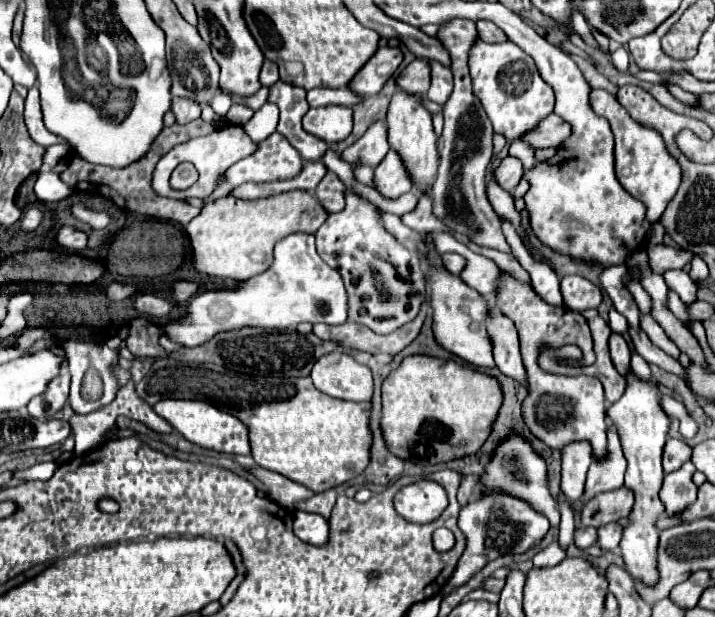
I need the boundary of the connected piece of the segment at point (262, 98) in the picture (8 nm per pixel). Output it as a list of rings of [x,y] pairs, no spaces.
[[[262,86],[258,92],[256,92],[254,95],[250,95],[248,99],[240,99],[238,95],[232,95],[232,93],[224,91],[224,89],[218,89],[218,91],[220,91],[220,93],[226,93],[226,95],[230,95],[230,97],[232,97],[232,103],[240,103],[240,105],[246,105],[246,107],[250,107],[252,111],[257,111],[267,102],[269,88]]]

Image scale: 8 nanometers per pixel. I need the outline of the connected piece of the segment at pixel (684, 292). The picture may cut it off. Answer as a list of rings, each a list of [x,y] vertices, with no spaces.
[[[672,269],[672,271],[664,271],[664,281],[668,283],[668,289],[676,291],[682,299],[682,303],[690,305],[696,301],[696,283],[690,279],[688,273],[684,273],[682,269]]]

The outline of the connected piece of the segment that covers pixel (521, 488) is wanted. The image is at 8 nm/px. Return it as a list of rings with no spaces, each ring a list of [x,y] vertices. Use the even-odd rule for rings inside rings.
[[[512,435],[510,439],[506,439],[504,443],[498,445],[492,461],[486,467],[486,475],[480,479],[480,491],[482,493],[486,493],[486,491],[506,491],[510,495],[526,499],[536,511],[544,513],[550,519],[552,527],[559,526],[560,509],[558,509],[558,503],[552,499],[552,495],[548,491],[546,463],[538,453],[534,453],[532,445],[520,435]]]

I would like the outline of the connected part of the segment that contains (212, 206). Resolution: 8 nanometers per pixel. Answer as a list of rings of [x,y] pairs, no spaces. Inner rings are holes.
[[[288,191],[256,201],[236,199],[232,195],[206,203],[184,231],[192,245],[192,265],[196,271],[214,277],[246,281],[264,273],[272,265],[274,245],[292,233],[316,233],[328,213],[310,191]]]

